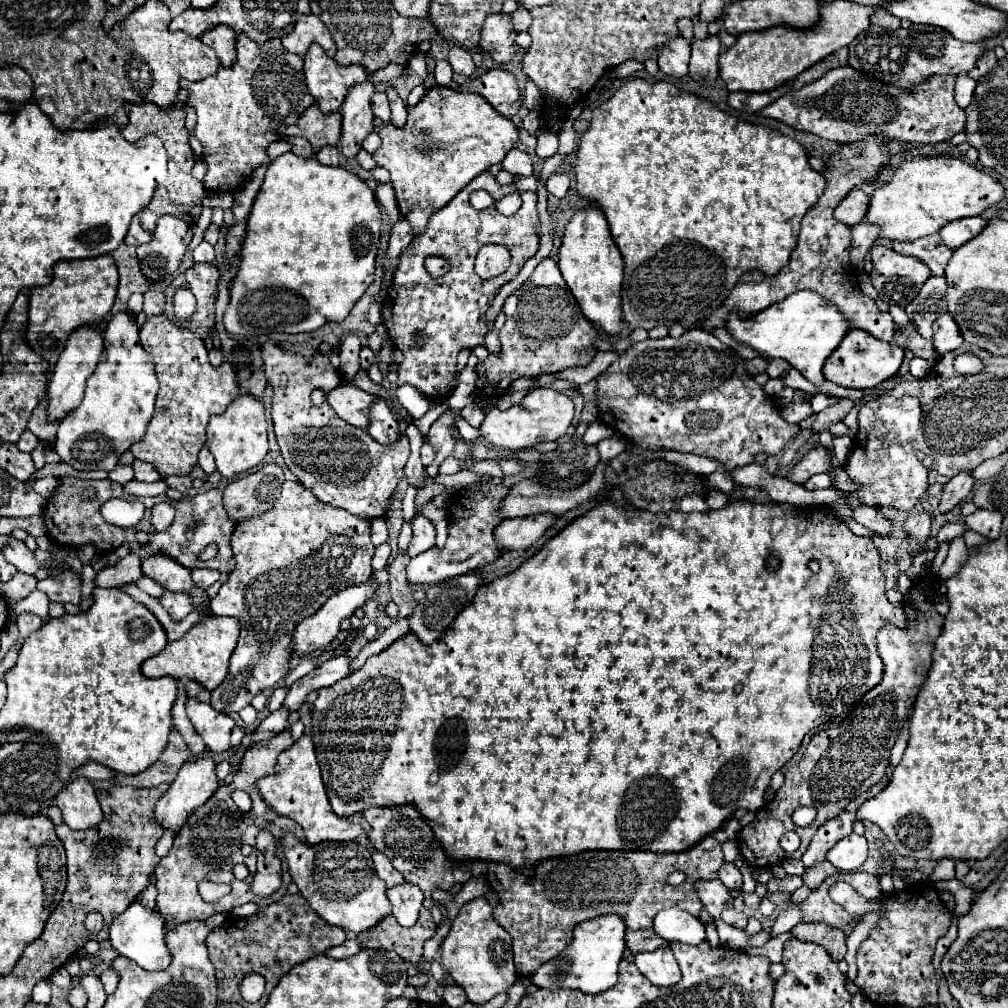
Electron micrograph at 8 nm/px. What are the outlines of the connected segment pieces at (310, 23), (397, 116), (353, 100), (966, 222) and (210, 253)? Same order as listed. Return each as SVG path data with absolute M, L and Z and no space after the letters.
M311 13L301 15L295 29L287 37L283 37L281 43L289 53L295 53L301 57L307 53L309 45L313 43L321 45L329 57L335 57L335 51L337 51L329 29L323 25L323 21L317 15L311 15Z
M389 89L387 97L389 97L389 103L391 103L391 121L389 123L393 123L395 127L401 129L407 123L407 105L399 99L395 89Z
M365 81L355 87L345 97L341 107L343 113L343 131L341 131L341 153L345 157L355 157L361 149L363 139L373 131L373 111L371 95L375 87Z
M967 217L967 219L961 219L961 221L947 223L939 231L939 235L941 235L941 239L943 239L945 245L957 249L963 243L971 241L973 237L977 237L983 231L985 225L987 225L987 219L985 217Z
M203 240L193 251L193 260L195 263L211 263L215 260L215 257L216 254L214 247L205 240Z

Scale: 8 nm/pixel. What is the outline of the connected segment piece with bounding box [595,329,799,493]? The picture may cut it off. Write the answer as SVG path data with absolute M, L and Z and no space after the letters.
M703 329L685 331L679 339L665 337L631 343L619 355L619 359L597 377L595 393L599 421L611 425L617 433L635 445L649 451L671 449L719 461L719 467L723 471L715 471L711 475L711 485L723 493L731 493L735 485L731 469L751 465L755 461L755 455L761 451L767 455L779 453L785 443L799 433L797 425L781 419L777 401L773 397L767 397L763 387L753 381L753 377L743 367L743 359L733 349L723 345L713 333L707 333Z

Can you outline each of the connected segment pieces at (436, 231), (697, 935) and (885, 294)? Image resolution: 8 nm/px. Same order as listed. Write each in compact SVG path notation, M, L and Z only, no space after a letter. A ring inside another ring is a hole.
M487 171L475 177L475 181L471 181L471 185L467 185L461 193L457 193L449 201L449 205L435 211L431 215L431 221L427 223L427 229L419 233L419 237L413 237L409 247L403 249L399 265L393 273L393 283L387 291L387 295L395 297L387 301L391 315L389 319L385 319L385 327L395 347L401 349L405 355L405 361L399 365L397 383L415 385L431 401L443 401L451 395L453 377L457 375L459 351L463 349L471 351L477 345L485 343L485 335L489 331L485 313L491 307L493 297L505 283L513 281L519 275L525 261L531 259L539 249L539 235L535 231L539 223L537 193L523 191L521 209L515 215L505 217L495 207L483 211L473 209L469 203L469 195L475 189L487 189L487 193L491 193L495 201L517 191L515 185L501 187L495 181L495 177L489 175ZM489 243L499 243L509 249L511 267L503 275L485 281L473 271L473 263L477 249ZM427 255L441 255L449 259L451 271L441 279L433 279L423 267ZM415 335L421 335L423 341L417 343Z
M675 907L663 909L661 913L657 913L655 933L671 943L679 941L679 943L689 943L689 945L699 945L707 939L705 925L691 913L675 909Z
M883 245L871 249L871 259L871 283L879 291L879 297L889 305L907 307L931 277L931 269L923 261L895 253Z

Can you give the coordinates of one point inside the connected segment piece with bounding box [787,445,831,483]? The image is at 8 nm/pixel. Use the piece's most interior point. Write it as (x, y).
(817, 460)

